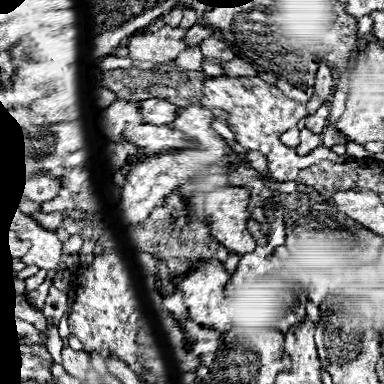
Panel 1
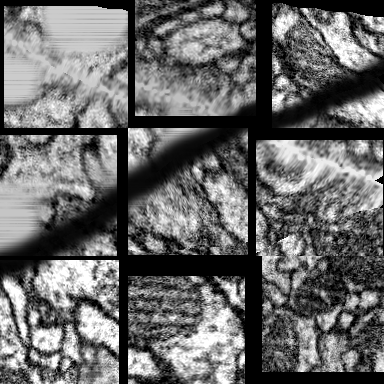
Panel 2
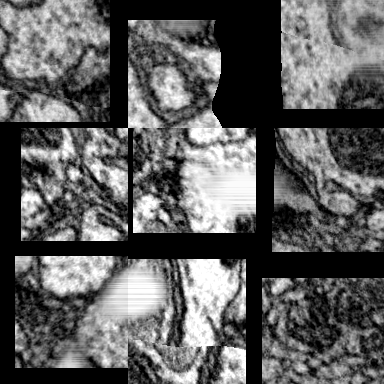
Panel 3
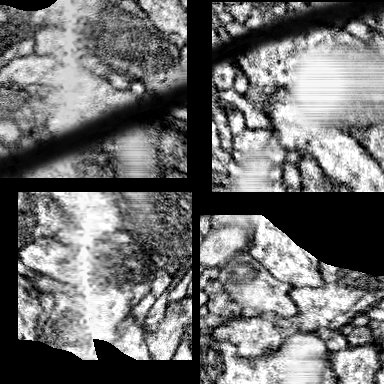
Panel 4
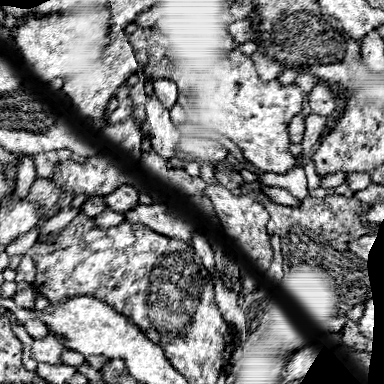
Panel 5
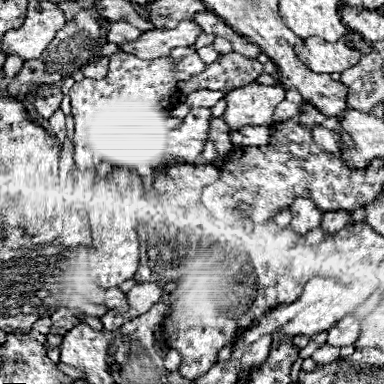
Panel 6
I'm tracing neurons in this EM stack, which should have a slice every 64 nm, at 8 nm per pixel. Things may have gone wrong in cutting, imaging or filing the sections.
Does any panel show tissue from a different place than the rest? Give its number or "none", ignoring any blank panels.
3

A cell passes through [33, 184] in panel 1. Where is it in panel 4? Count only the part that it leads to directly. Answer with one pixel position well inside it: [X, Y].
[241, 12]

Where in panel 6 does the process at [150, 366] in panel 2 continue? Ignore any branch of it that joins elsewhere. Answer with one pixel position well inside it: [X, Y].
[321, 305]

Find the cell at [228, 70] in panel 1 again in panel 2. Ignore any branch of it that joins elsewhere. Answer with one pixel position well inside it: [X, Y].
[283, 82]

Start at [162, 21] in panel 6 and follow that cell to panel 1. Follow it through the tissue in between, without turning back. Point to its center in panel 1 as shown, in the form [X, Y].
[190, 16]

